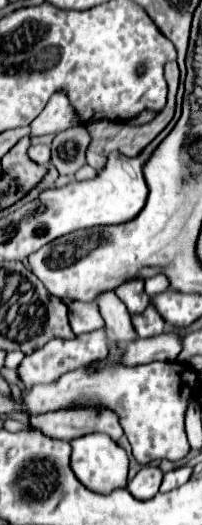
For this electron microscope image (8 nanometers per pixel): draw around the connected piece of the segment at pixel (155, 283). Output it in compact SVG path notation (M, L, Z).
M154 275L154 277L146 279L146 293L148 293L150 297L154 297L154 295L166 291L168 287L170 287L170 285L168 285L166 275Z

